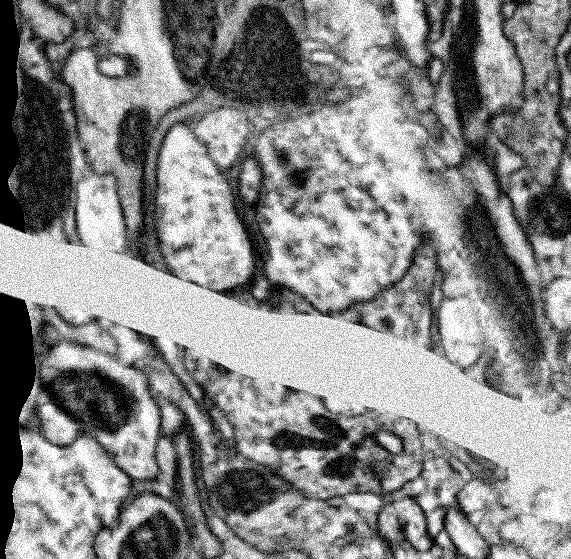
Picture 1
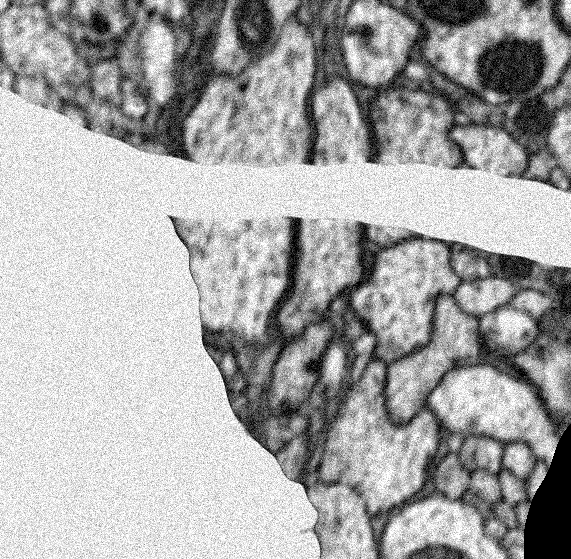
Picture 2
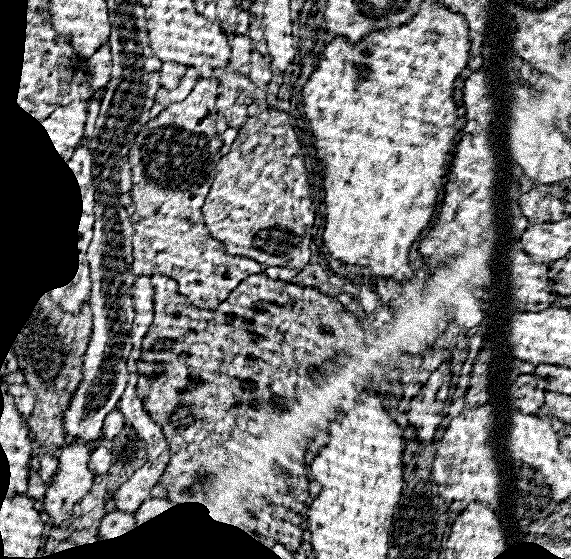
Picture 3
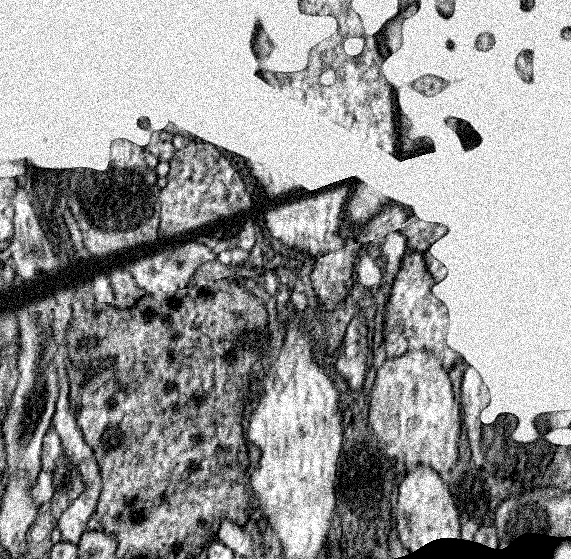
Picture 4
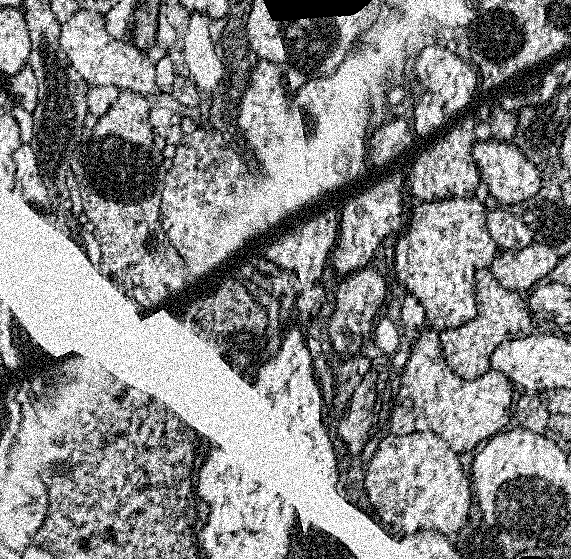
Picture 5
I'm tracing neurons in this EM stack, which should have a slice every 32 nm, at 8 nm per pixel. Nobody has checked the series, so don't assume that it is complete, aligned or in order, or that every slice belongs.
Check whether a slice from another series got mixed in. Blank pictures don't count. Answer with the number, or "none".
1

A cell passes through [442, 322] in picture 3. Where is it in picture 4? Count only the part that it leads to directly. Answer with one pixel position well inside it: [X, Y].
[330, 279]

